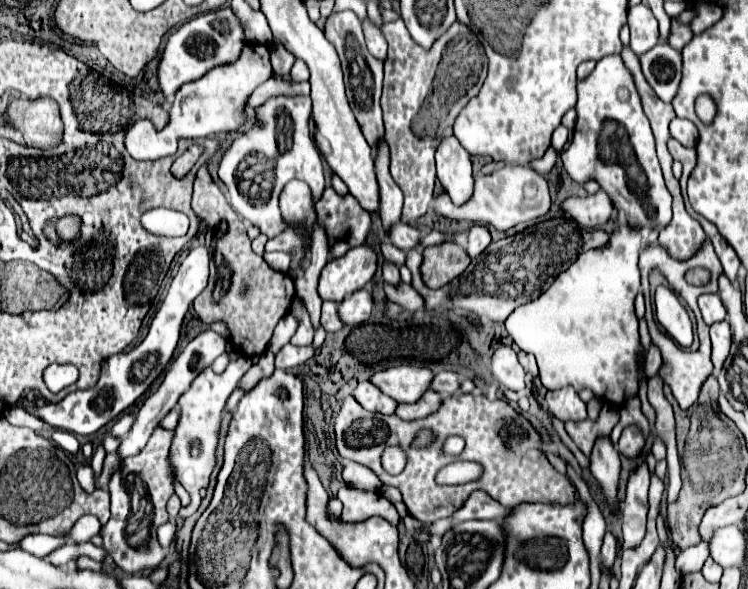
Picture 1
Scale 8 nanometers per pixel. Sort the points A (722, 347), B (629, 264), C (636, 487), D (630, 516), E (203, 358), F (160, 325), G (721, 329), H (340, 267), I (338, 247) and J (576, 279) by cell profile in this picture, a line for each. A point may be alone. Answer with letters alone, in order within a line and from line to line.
A G
B J
C D
E
F
H
I

